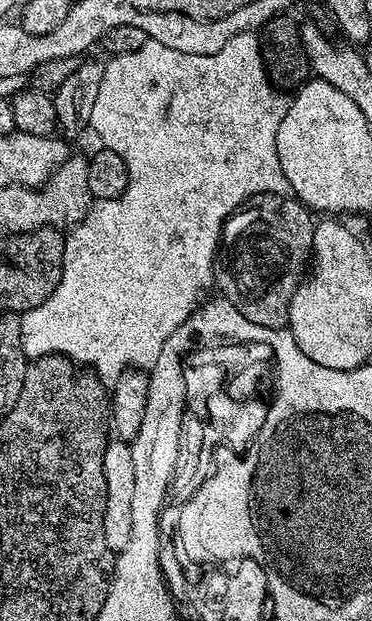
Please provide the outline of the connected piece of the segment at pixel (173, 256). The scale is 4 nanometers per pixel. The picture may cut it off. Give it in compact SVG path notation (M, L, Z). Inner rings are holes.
M251 31L246 33L238 33L234 37L230 37L230 41L226 41L226 45L222 45L222 49L218 49L218 53L213 55L195 55L194 53L178 53L178 49L170 49L170 45L162 45L158 41L148 38L146 45L142 45L142 49L138 49L134 53L126 53L125 55L111 56L104 63L104 76L102 77L102 85L98 89L98 101L94 101L94 113L90 124L91 130L96 130L96 135L101 140L103 146L109 147L114 153L118 153L118 157L126 164L127 169L127 185L126 189L117 199L98 199L89 206L85 215L80 218L80 222L67 232L64 241L64 264L62 265L62 277L58 281L58 285L54 289L54 293L50 293L50 297L46 297L46 301L42 301L42 305L38 305L31 311L25 311L20 315L20 324L22 325L22 349L29 360L40 359L43 355L63 355L65 359L72 360L77 365L83 365L85 368L91 369L105 384L115 384L116 378L124 371L129 369L148 369L156 362L158 353L162 349L162 345L166 345L168 338L180 328L187 319L193 318L192 310L201 302L200 294L207 289L208 283L214 279L214 260L218 254L220 245L220 232L224 230L224 222L234 214L238 208L243 207L249 199L255 195L288 195L290 188L286 181L286 173L282 173L280 162L278 161L278 153L276 152L276 134L278 133L277 123L280 121L282 114L286 114L286 109L290 102L289 96L283 90L277 89L271 78L269 68L266 66L264 52L260 45L260 40ZM108 347L136 347L136 351L128 351L125 355L120 355L117 359L108 359Z

